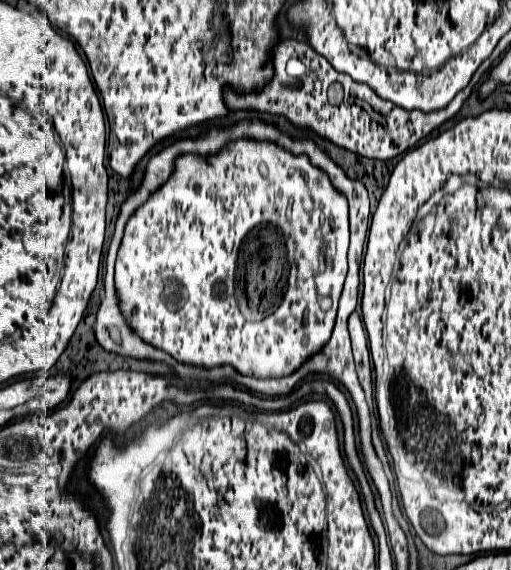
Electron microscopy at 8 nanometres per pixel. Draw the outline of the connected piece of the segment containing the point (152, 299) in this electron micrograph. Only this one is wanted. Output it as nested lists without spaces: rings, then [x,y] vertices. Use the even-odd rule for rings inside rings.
[[[239,138],[237,142],[227,142],[227,146],[211,156],[177,156],[169,180],[129,218],[115,262],[119,310],[129,328],[133,328],[143,342],[155,346],[159,342],[157,348],[165,350],[179,362],[205,368],[229,364],[237,372],[253,374],[255,378],[281,378],[293,374],[301,362],[307,362],[321,350],[321,346],[325,346],[325,342],[329,342],[329,334],[335,326],[337,302],[347,276],[347,248],[347,198],[333,188],[329,176],[313,166],[307,154],[291,154],[273,142]],[[241,268],[265,268],[263,284],[283,284],[283,292],[285,278],[288,278],[281,306],[258,322],[258,326],[249,324],[251,320],[245,322],[237,310],[233,294],[239,276],[243,276]],[[323,300],[331,302],[329,308],[321,306]]]

